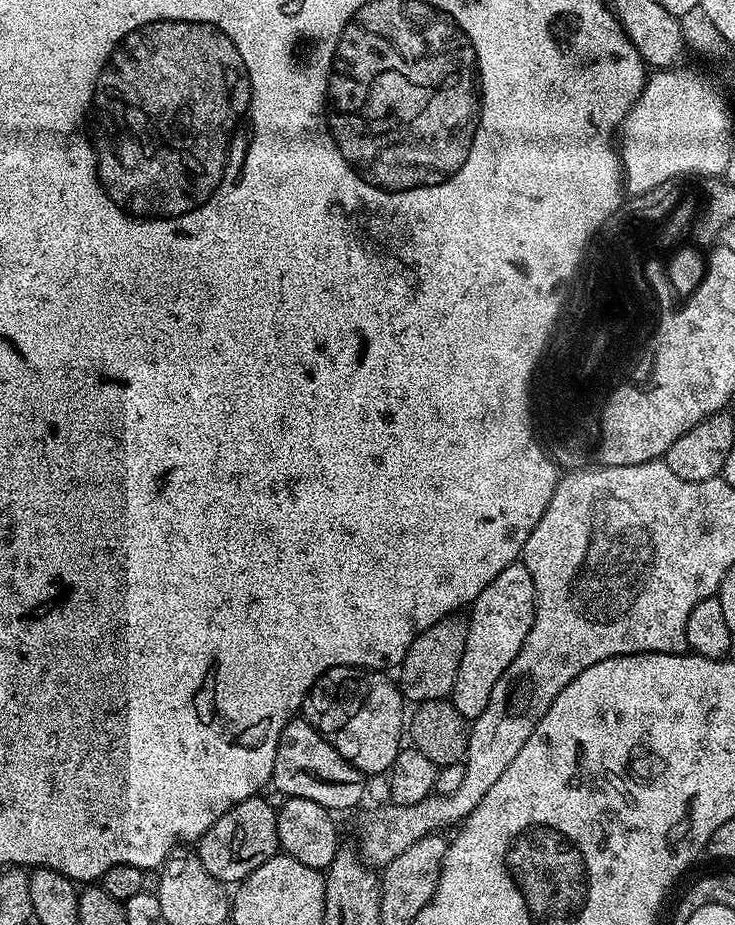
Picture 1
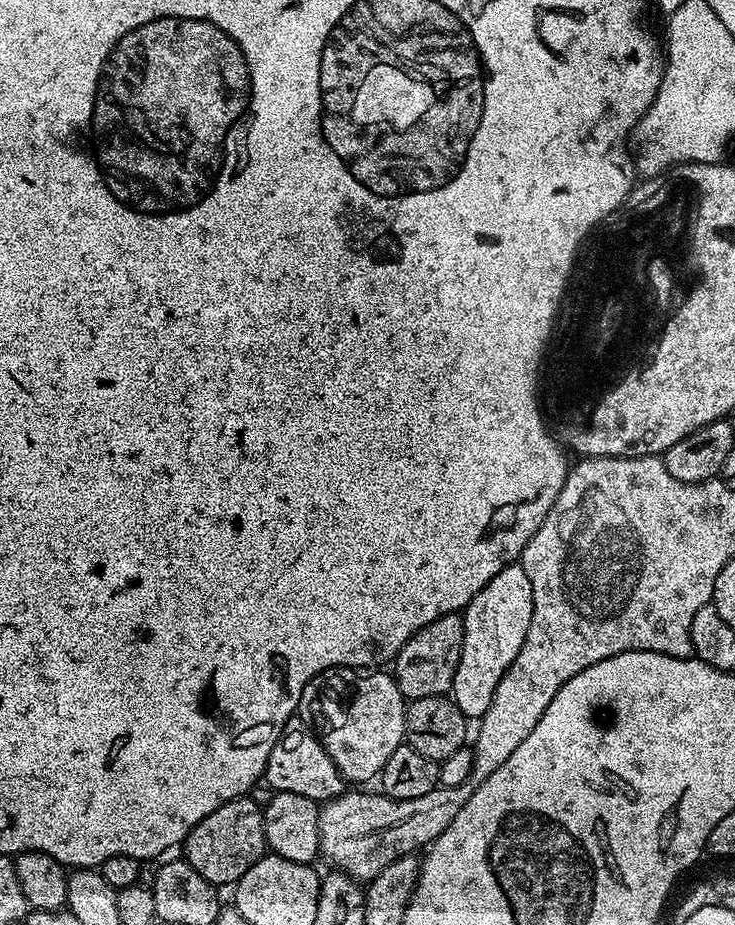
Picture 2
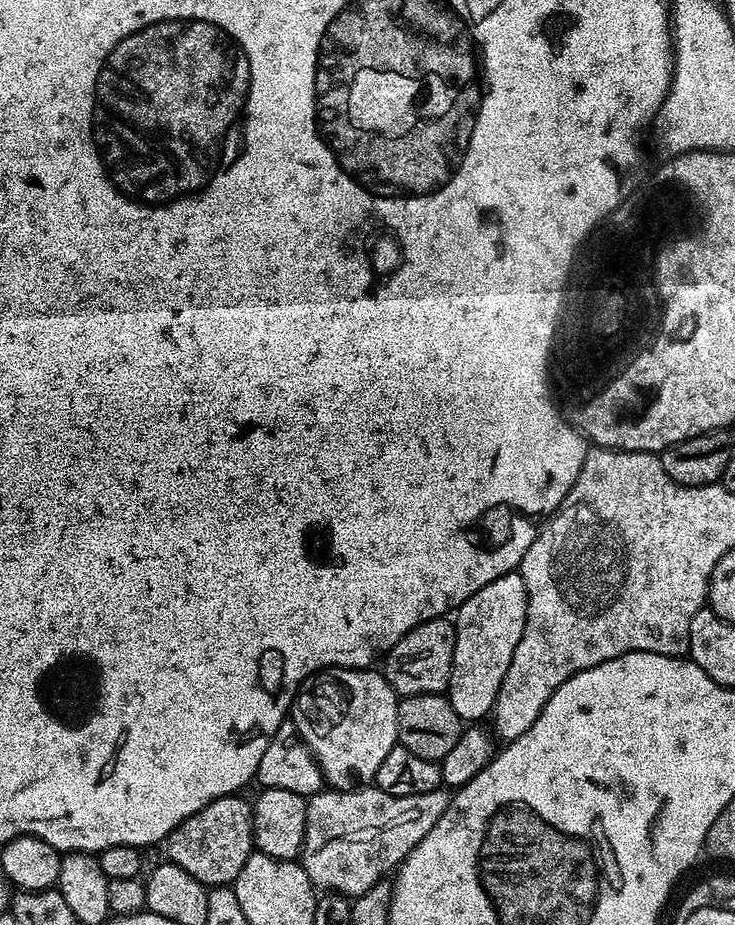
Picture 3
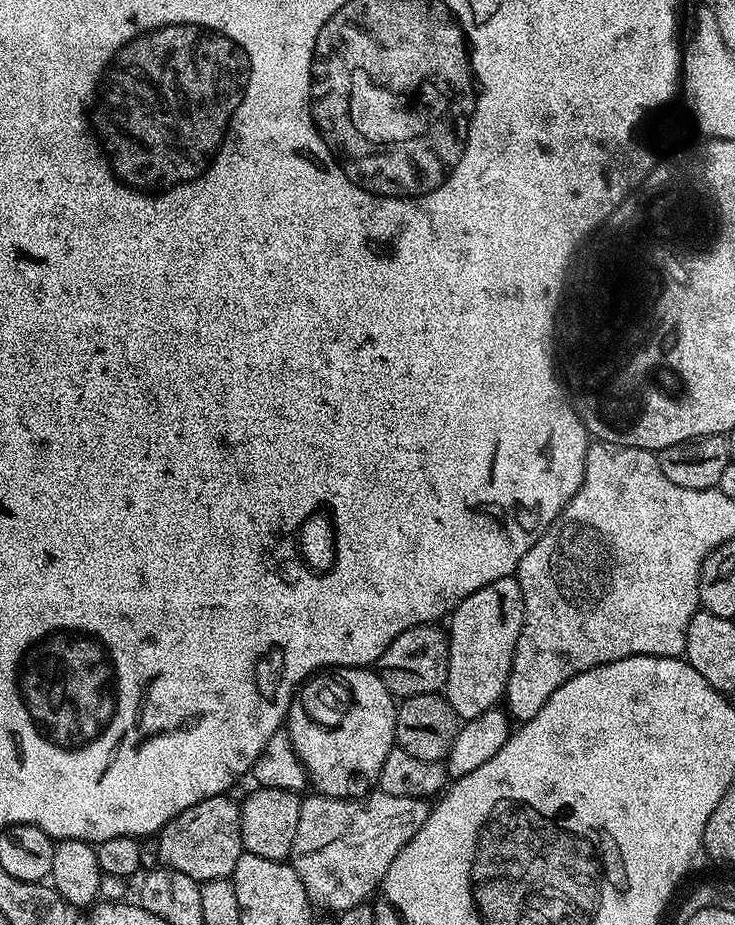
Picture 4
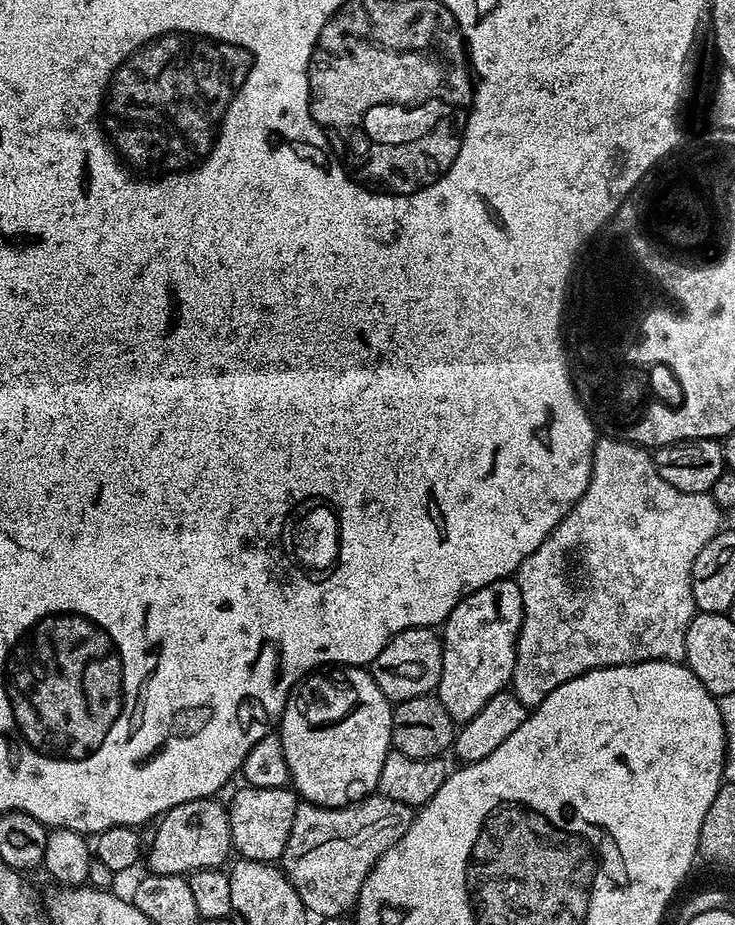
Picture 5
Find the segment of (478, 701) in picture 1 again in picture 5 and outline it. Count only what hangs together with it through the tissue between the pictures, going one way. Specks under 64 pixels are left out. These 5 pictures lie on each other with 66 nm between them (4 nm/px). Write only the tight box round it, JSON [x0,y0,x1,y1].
[438,578,523,725]

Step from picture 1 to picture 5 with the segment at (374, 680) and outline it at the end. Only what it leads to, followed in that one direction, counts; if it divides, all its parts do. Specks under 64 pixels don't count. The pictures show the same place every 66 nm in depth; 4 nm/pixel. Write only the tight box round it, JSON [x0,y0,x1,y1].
[278,666,393,808]

